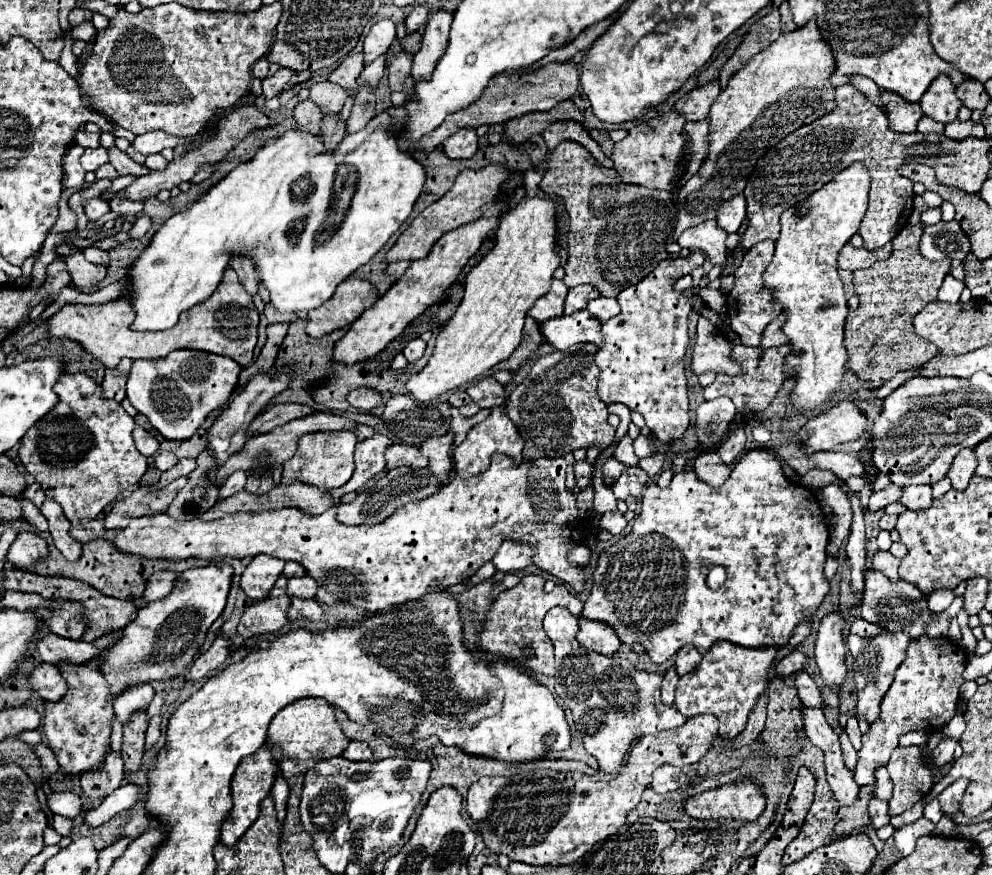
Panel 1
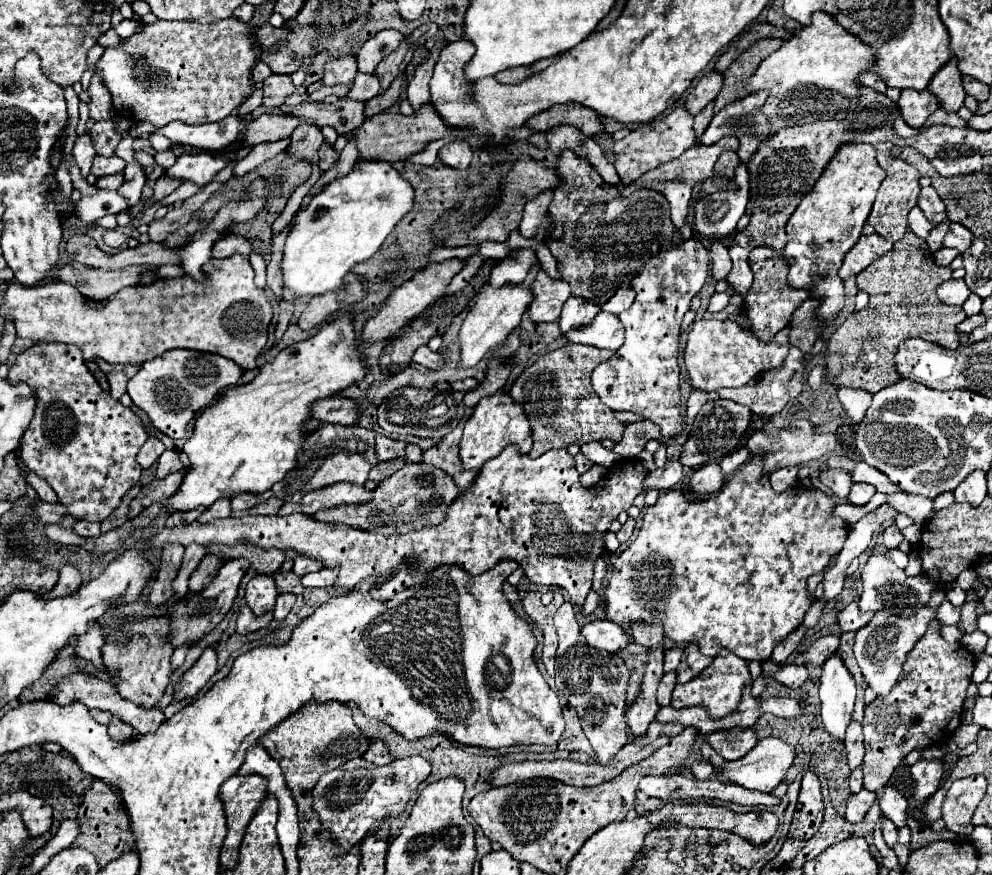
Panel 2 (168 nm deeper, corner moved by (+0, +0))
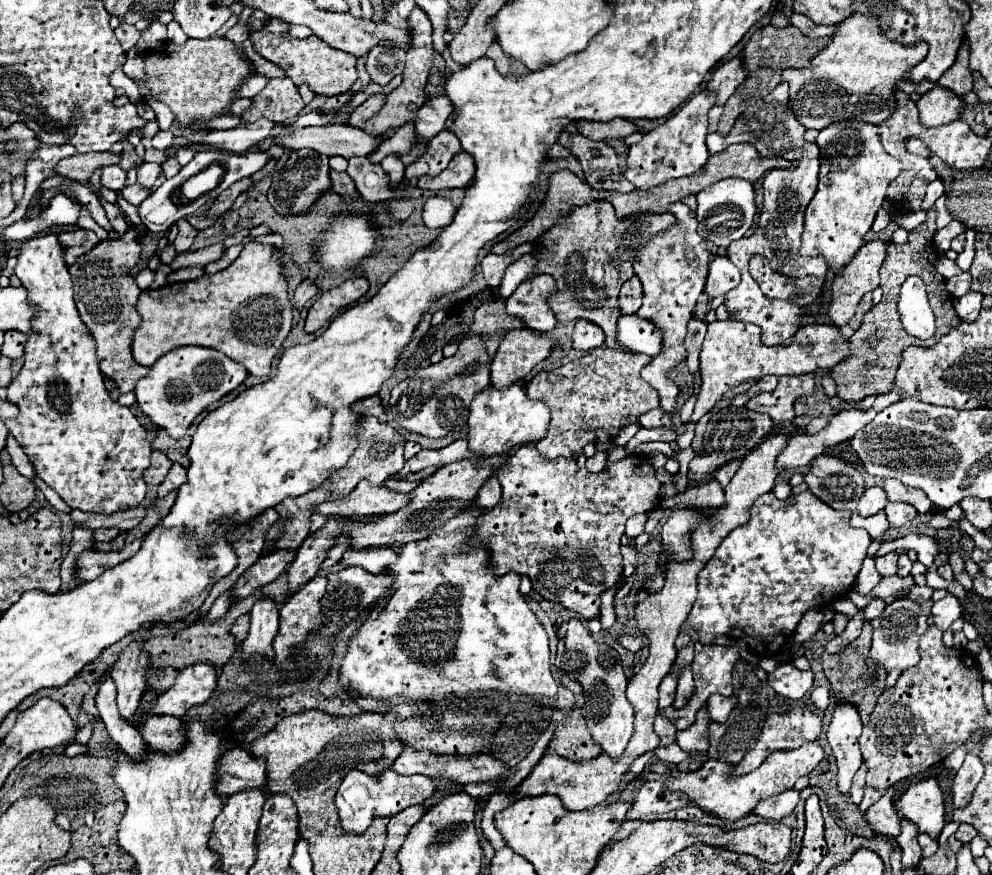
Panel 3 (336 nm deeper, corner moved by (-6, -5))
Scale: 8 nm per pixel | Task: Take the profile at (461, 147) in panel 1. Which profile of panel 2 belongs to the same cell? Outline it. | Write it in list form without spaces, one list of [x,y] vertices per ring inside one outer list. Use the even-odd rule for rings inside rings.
[[[449,141],[441,147],[439,159],[443,165],[453,169],[467,169],[473,157],[473,149],[467,141]]]

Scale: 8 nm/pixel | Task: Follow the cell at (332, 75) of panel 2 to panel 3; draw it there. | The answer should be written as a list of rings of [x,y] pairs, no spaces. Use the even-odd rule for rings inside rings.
[[[273,18],[263,30],[253,32],[251,42],[259,54],[263,54],[273,64],[279,64],[297,86],[307,82],[315,94],[335,96],[347,92],[357,80],[357,68],[355,68],[357,58],[353,54],[345,54],[341,50],[333,50],[325,46],[325,42],[321,42],[321,38],[317,36],[309,36],[305,40],[291,38],[287,32],[287,24],[277,18]]]

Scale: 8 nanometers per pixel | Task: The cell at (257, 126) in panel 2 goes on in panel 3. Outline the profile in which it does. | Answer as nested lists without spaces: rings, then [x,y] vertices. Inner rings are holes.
[[[327,124],[321,128],[307,126],[297,128],[295,132],[285,130],[287,126],[281,126],[281,132],[273,138],[273,142],[287,150],[301,150],[311,148],[327,156],[365,156],[369,158],[383,142],[381,136],[371,136],[361,128],[349,126],[349,124]]]

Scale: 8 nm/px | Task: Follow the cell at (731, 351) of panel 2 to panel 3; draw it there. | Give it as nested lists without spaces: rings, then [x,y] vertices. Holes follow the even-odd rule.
[[[715,320],[707,326],[707,336],[703,340],[703,348],[699,354],[701,360],[701,392],[697,396],[697,404],[695,410],[687,422],[687,430],[685,434],[681,434],[677,438],[679,448],[689,448],[691,440],[693,440],[693,426],[699,422],[699,418],[703,414],[707,414],[715,402],[731,388],[745,384],[747,380],[761,380],[767,374],[773,376],[783,376],[783,374],[791,374],[791,376],[799,376],[799,374],[807,374],[807,372],[821,372],[821,370],[831,370],[837,362],[841,362],[845,356],[849,354],[849,346],[847,340],[839,334],[839,330],[835,326],[827,326],[827,324],[809,324],[809,326],[801,326],[793,338],[789,346],[765,346],[761,340],[761,330],[755,324],[745,324],[745,322],[737,322],[737,320]]]

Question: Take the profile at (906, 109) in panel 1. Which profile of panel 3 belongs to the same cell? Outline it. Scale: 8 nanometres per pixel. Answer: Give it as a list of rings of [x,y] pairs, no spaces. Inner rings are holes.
[[[935,86],[933,90],[921,94],[921,98],[917,100],[917,108],[919,122],[927,128],[933,128],[957,120],[961,116],[961,110],[965,108],[965,102],[951,90]]]

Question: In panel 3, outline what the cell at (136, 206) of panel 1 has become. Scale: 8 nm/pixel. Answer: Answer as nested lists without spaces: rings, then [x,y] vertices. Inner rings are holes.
[[[141,164],[137,170],[137,184],[143,186],[145,190],[151,190],[155,186],[155,180],[161,174],[161,166],[159,164]]]

